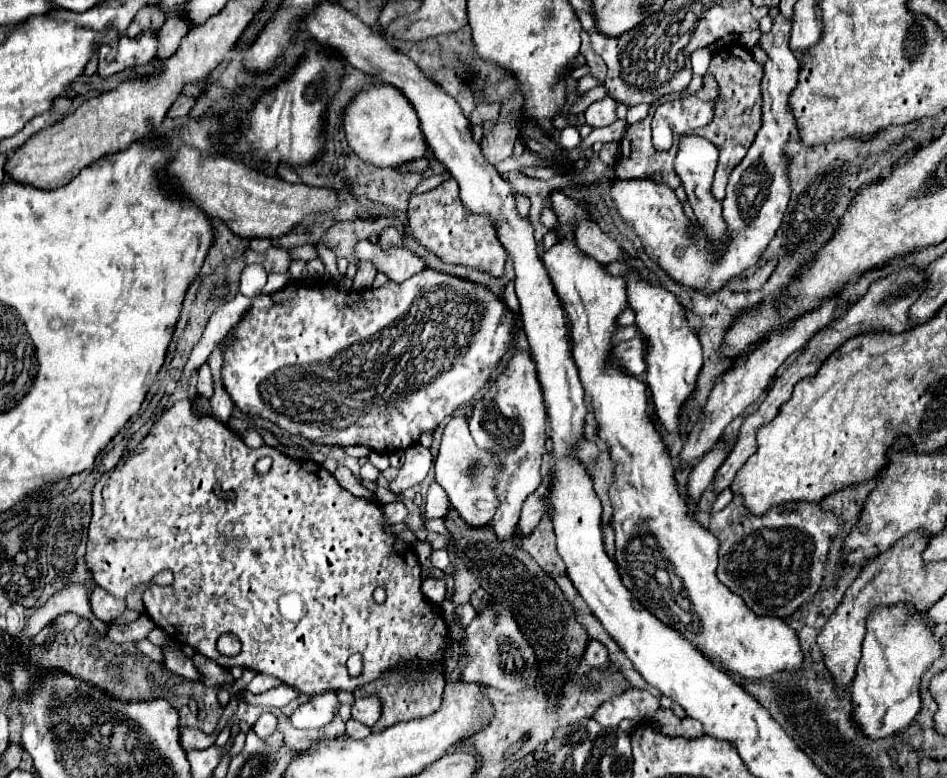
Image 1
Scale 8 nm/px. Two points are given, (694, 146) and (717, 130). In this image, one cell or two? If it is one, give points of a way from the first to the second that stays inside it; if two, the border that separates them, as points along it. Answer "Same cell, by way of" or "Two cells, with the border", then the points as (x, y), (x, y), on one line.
Two cells, with the border (697, 136), (710, 140), (711, 144), (714, 144), (719, 151), (712, 193), (716, 196), (717, 200), (722, 201)

